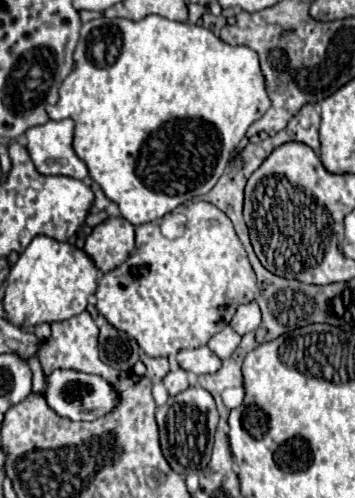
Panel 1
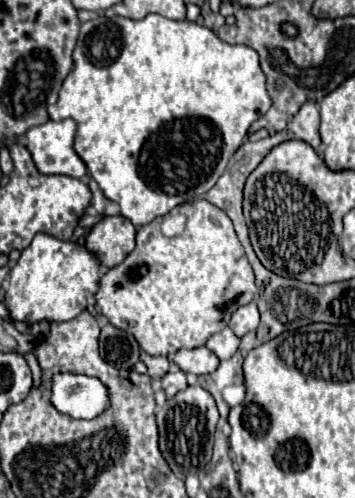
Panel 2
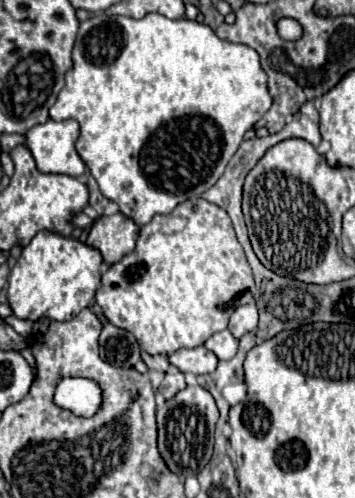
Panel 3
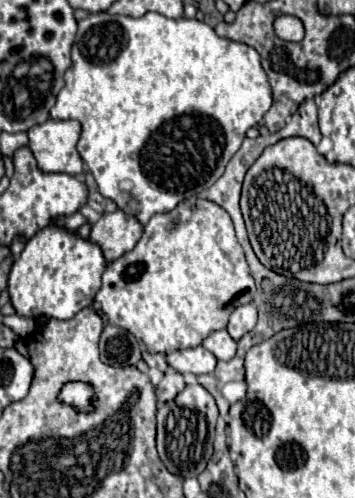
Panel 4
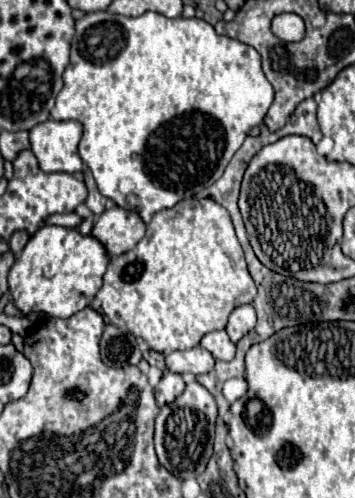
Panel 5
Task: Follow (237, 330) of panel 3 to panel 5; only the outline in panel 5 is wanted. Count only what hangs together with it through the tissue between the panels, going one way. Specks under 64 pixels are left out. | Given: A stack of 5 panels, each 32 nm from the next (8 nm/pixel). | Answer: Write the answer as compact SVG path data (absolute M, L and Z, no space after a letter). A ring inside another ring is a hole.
M244 304L244 306L238 306L238 308L230 314L226 332L228 332L228 336L230 336L232 342L238 342L238 340L240 340L244 334L248 334L254 326L256 326L256 310L254 310L252 304Z

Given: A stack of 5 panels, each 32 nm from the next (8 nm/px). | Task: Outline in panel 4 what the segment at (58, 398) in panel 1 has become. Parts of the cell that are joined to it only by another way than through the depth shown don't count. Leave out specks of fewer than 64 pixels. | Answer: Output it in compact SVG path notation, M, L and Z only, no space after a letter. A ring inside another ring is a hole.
M66 382L58 392L58 400L76 412L90 414L96 404L96 392L88 382Z

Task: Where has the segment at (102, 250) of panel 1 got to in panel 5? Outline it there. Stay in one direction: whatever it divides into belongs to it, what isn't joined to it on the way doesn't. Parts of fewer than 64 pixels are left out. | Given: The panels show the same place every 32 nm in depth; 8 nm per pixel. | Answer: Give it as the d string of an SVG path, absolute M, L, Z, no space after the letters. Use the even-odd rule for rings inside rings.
M124 208L106 210L92 228L92 238L96 238L108 252L108 256L120 256L132 250L138 240L144 236L146 224L136 216L136 212L128 212Z

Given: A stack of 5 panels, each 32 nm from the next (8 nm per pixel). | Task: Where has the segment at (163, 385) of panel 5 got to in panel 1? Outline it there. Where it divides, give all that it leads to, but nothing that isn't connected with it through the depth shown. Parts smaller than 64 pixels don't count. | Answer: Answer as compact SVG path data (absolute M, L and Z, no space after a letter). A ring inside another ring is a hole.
M176 370L176 372L168 372L164 376L164 386L168 388L170 396L176 396L178 392L184 392L190 384L188 384L188 372L186 370Z

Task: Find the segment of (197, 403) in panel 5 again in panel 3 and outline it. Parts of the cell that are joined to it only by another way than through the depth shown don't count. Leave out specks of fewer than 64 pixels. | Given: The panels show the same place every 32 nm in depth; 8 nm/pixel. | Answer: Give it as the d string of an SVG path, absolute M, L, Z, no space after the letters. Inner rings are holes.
M188 386L178 392L172 400L166 400L156 412L158 420L158 450L176 476L196 476L212 456L214 444L214 426L218 420L218 408L208 390L202 386Z

